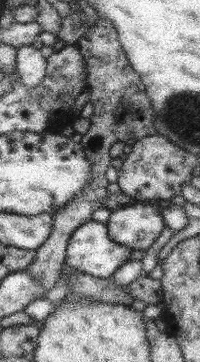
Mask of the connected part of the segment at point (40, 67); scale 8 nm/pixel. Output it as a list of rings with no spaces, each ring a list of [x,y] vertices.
[[[32,46],[21,47],[17,51],[16,71],[25,89],[33,91],[45,76],[47,63],[39,49]]]

